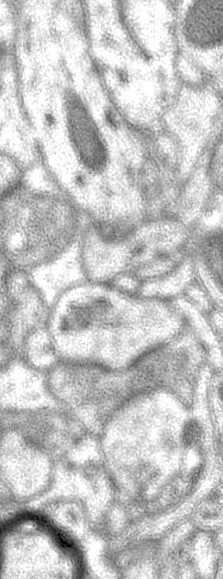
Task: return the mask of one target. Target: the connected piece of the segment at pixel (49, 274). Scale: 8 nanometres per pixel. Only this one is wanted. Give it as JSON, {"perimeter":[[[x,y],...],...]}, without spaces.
{"perimeter":[[[73,206],[75,221],[75,237],[55,258],[34,266],[26,272],[26,275],[38,293],[48,310],[56,304],[59,296],[67,289],[84,284],[87,276],[83,267],[82,248],[85,232],[94,224],[92,217],[84,210]]]}

